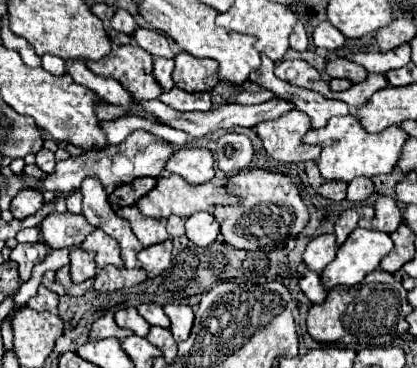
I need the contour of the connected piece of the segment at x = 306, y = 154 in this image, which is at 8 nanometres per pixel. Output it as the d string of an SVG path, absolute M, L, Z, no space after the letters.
M291 110L277 120L261 122L255 132L263 140L269 156L281 162L307 162L317 160L321 146L309 146L303 142L305 132L311 128L311 118L301 110Z

